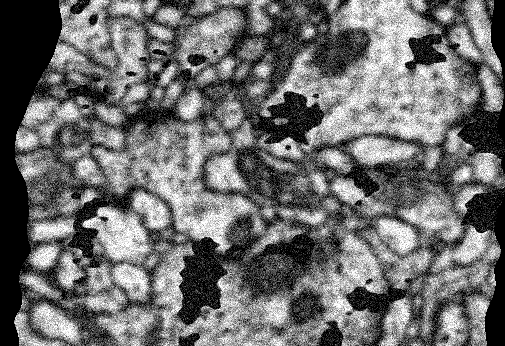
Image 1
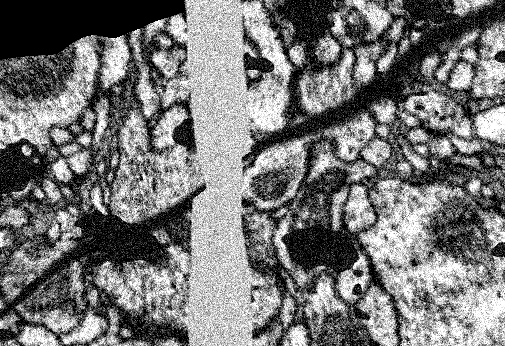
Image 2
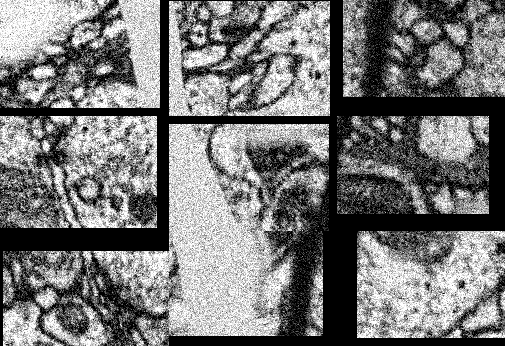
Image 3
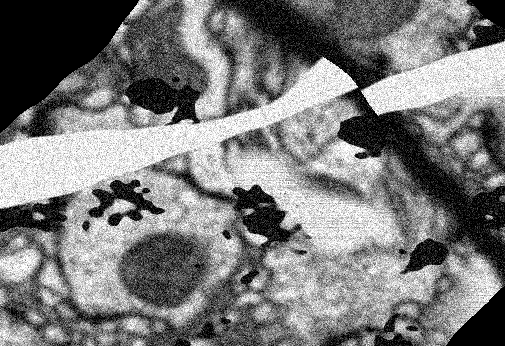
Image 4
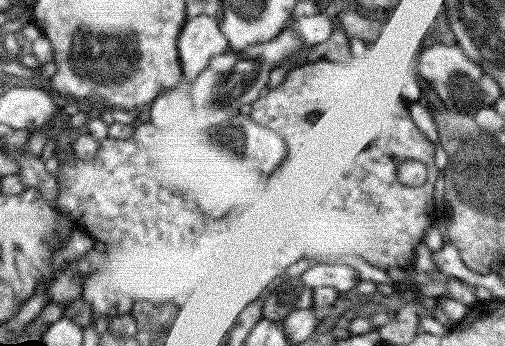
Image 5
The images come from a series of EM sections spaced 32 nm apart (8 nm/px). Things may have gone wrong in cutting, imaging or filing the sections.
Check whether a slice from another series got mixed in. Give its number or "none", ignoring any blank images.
none

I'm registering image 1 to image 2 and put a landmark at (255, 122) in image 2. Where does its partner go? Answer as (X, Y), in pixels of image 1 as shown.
(136, 253)

